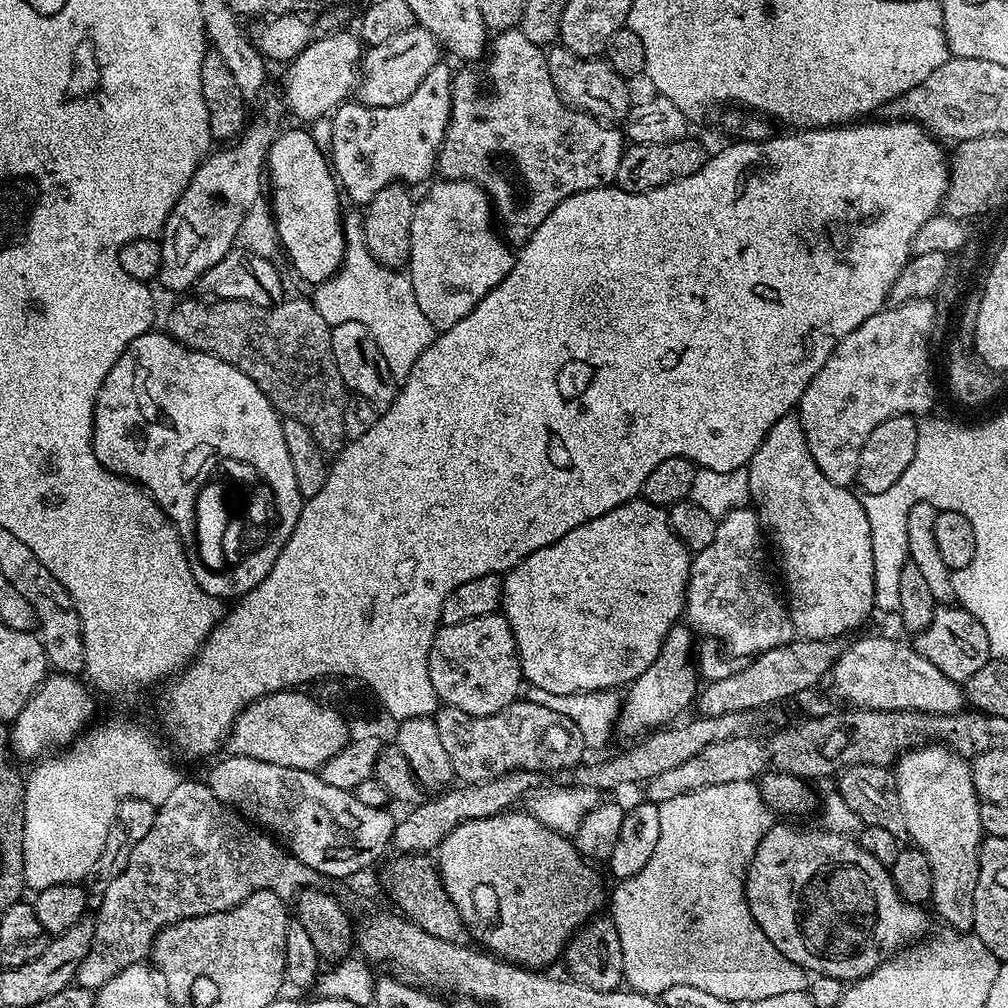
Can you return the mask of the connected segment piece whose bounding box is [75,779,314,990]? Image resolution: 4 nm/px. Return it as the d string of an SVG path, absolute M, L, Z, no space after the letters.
M185 779L174 794L170 794L170 798L157 807L154 826L150 826L146 838L134 846L130 862L126 862L124 869L103 889L100 913L94 916L96 934L92 939L92 949L77 970L75 983L79 987L95 990L126 966L141 963L149 955L151 944L161 928L185 916L225 912L255 892L272 892L288 902L291 896L299 897L313 885L314 870L310 866L292 855L271 835L249 823L239 812L218 802L207 783L200 781L199 784L196 780Z

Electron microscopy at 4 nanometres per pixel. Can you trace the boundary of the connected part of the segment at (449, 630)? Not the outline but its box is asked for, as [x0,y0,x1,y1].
[428,614,521,716]

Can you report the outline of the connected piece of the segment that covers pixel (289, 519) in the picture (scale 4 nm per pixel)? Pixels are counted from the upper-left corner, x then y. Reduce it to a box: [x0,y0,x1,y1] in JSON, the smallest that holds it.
[94,330,305,602]

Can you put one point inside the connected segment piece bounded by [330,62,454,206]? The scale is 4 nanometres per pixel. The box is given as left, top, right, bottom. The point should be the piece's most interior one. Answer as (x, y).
(372, 148)

